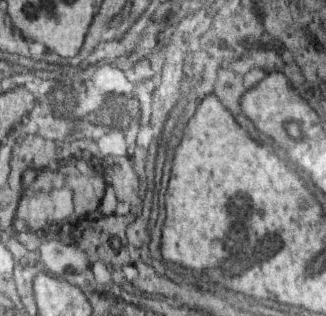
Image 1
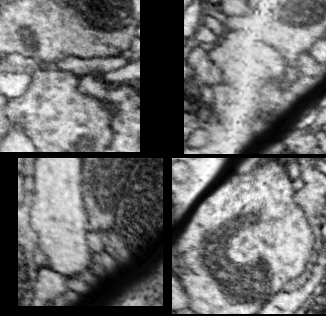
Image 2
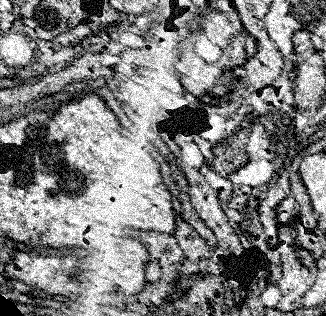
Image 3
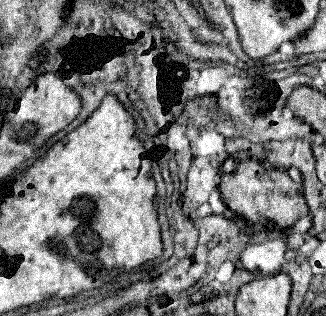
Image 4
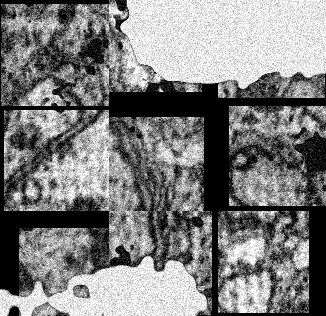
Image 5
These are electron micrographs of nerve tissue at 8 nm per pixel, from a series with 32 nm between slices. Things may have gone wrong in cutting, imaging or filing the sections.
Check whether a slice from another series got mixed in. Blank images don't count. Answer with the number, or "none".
2

